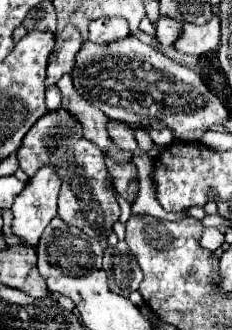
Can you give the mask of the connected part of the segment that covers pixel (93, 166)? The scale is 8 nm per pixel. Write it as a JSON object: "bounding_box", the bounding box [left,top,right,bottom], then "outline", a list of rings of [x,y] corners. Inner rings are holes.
{"bounding_box":[17,106,119,240],"outline":[[[59,106],[53,112],[43,114],[31,130],[23,138],[23,146],[17,152],[19,168],[29,176],[29,168],[41,168],[43,164],[51,164],[57,168],[61,176],[61,200],[59,200],[59,216],[75,226],[81,228],[89,238],[107,240],[109,232],[113,232],[113,224],[119,220],[119,202],[113,186],[107,182],[107,166],[101,150],[83,138],[81,124],[77,118]],[[49,130],[55,134],[49,138]]]}

